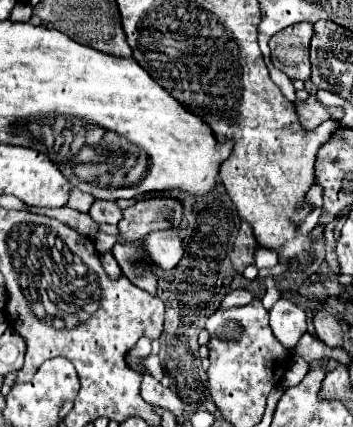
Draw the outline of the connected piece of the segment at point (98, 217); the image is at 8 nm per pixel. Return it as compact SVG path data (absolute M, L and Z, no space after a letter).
M94 201L92 209L90 209L90 217L96 223L118 225L120 223L120 217L122 217L122 209L118 207L116 201Z

